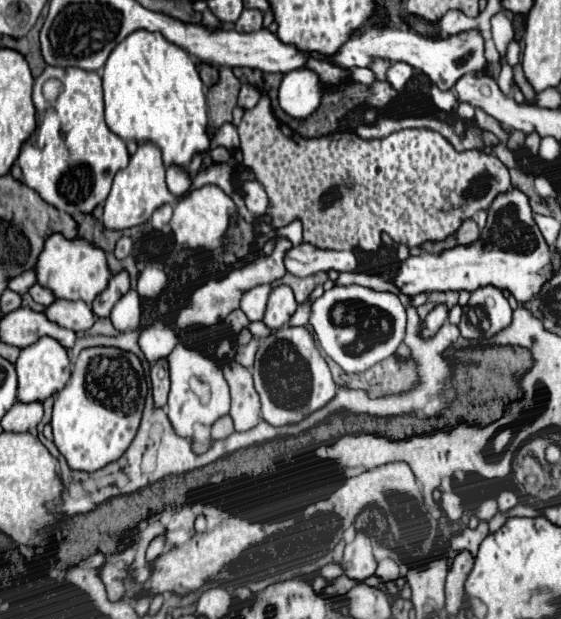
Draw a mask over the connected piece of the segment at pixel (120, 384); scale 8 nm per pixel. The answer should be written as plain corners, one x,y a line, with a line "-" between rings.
92,347
78,355
70,381
56,393
52,411
54,443
70,467
78,471
98,471
130,447
144,409
146,387
142,383
146,383
144,369
132,353
112,347

